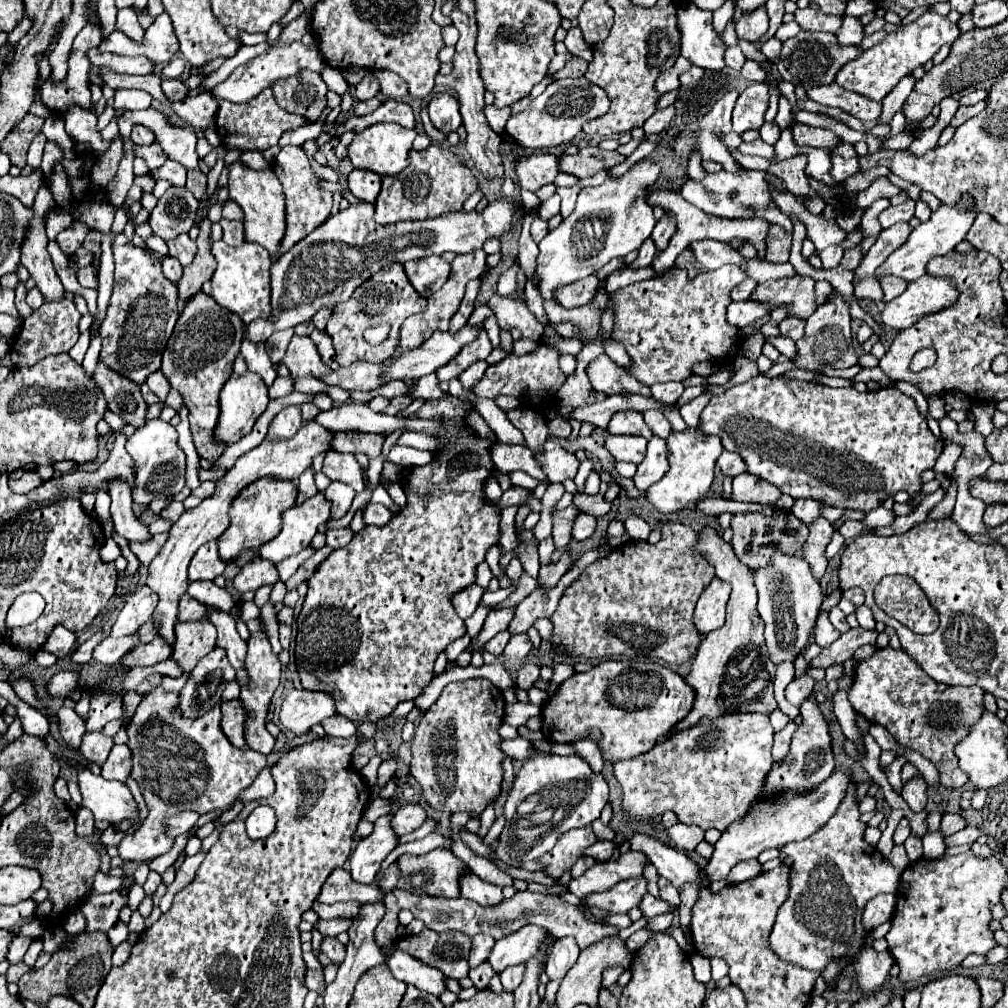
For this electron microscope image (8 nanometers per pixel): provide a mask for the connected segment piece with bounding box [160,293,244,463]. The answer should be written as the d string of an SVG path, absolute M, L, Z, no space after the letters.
M198 293L196 297L192 297L192 301L186 303L164 349L160 371L166 375L170 385L178 389L184 397L196 451L202 459L208 459L210 463L216 463L226 449L226 445L216 445L216 441L212 441L212 433L220 415L218 395L224 381L232 373L234 357L240 351L242 335L244 323L240 323L240 317L220 307L210 295Z

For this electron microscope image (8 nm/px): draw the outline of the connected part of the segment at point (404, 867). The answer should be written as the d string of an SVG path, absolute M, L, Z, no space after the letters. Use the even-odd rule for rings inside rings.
M438 847L426 855L402 855L398 857L400 887L414 893L426 893L432 897L460 897L460 877L468 873L468 865L452 855L450 849ZM422 873L422 887L414 889L410 877Z

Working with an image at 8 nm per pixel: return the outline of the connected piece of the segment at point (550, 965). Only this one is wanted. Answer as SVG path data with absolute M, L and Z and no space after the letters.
M574 937L556 939L556 943L552 947L552 953L548 957L548 963L546 963L546 975L550 977L550 983L546 987L546 997L544 999L548 1003L554 1001L556 989L558 989L562 977L568 973L568 969L576 963L578 953L580 953L580 949L578 949Z

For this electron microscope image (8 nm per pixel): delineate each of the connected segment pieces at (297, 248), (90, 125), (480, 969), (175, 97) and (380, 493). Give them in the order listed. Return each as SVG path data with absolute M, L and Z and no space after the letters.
M518 197L510 199L496 199L488 203L486 209L482 211L458 211L458 213L444 213L440 217L428 219L428 221L398 221L396 225L376 225L374 221L374 205L372 203L358 203L350 205L344 211L338 211L336 215L330 215L324 225L320 225L316 231L312 231L304 241L298 241L290 251L280 255L270 273L272 273L272 317L270 319L256 319L246 327L248 339L252 341L266 341L274 331L278 329L288 329L296 327L298 323L310 321L312 315L320 307L332 309L332 305L340 301L348 301L350 295L358 285L362 285L372 273L378 273L386 263L406 263L412 259L422 259L428 255L442 255L446 251L452 253L472 253L484 245L486 239L496 237L500 239L504 233L512 231L522 217L536 213L538 209L524 209L518 207Z
M78 105L68 109L68 115L64 117L66 121L66 133L76 141L76 143L88 143L92 147L92 153L100 157L100 153L108 151L108 141L100 139L100 131L96 127L96 115L92 111L84 111Z
M482 963L482 965L474 967L474 969L470 969L470 973L468 973L468 977L472 979L476 989L486 989L492 975L494 975L494 971L492 971L492 967L488 963Z
M164 79L162 81L162 91L170 101L182 101L188 93L184 83L180 79Z
M378 485L378 487L374 489L374 493L372 493L372 501L380 501L380 503L384 503L388 509L392 509L392 511L394 511L394 515L400 511L400 507L396 507L396 505L392 503L390 495L386 493L386 489L384 489L382 485Z

